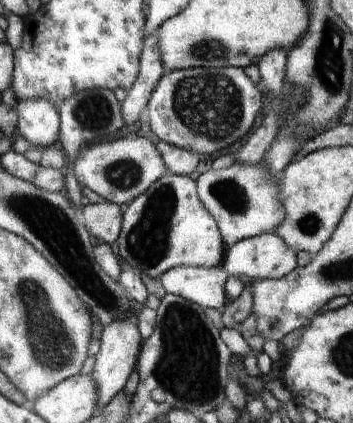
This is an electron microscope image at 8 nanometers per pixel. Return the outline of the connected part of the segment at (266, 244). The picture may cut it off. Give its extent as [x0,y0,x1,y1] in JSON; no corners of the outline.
[221,232,298,279]

